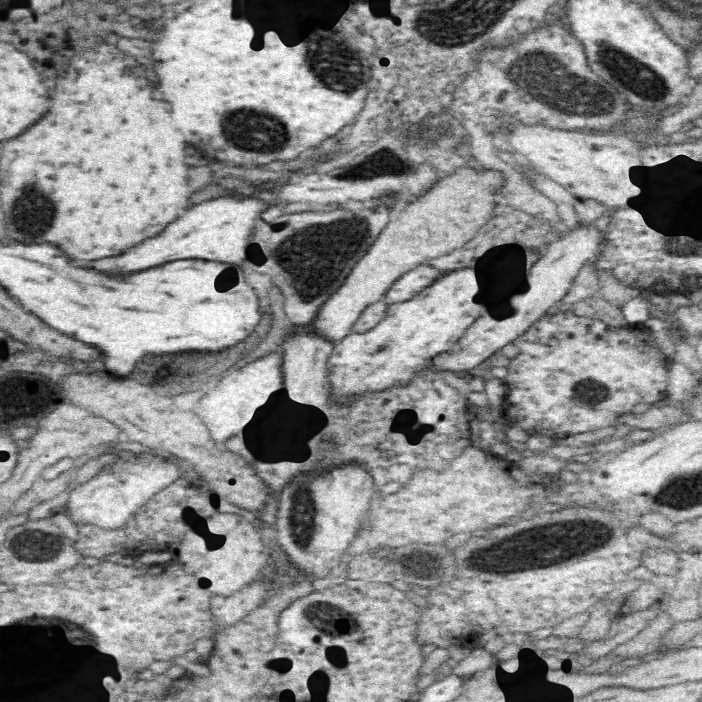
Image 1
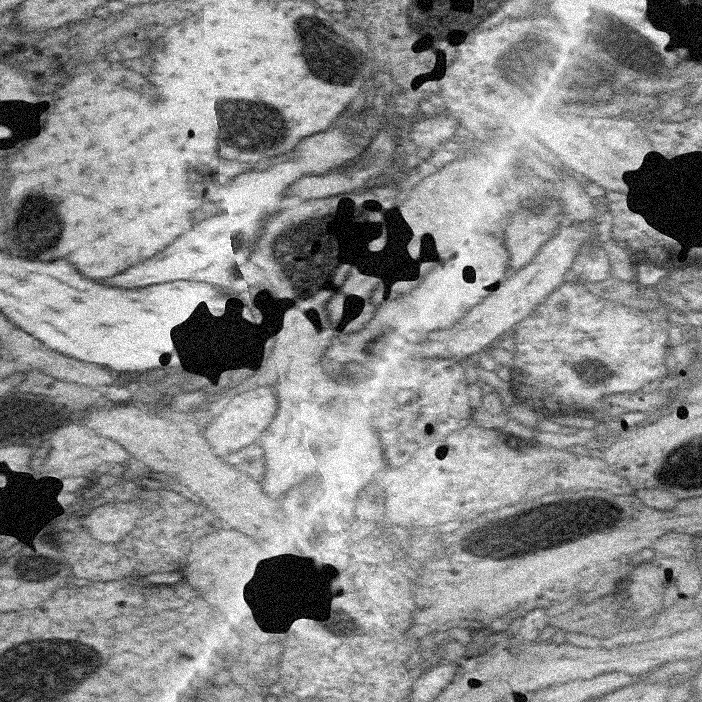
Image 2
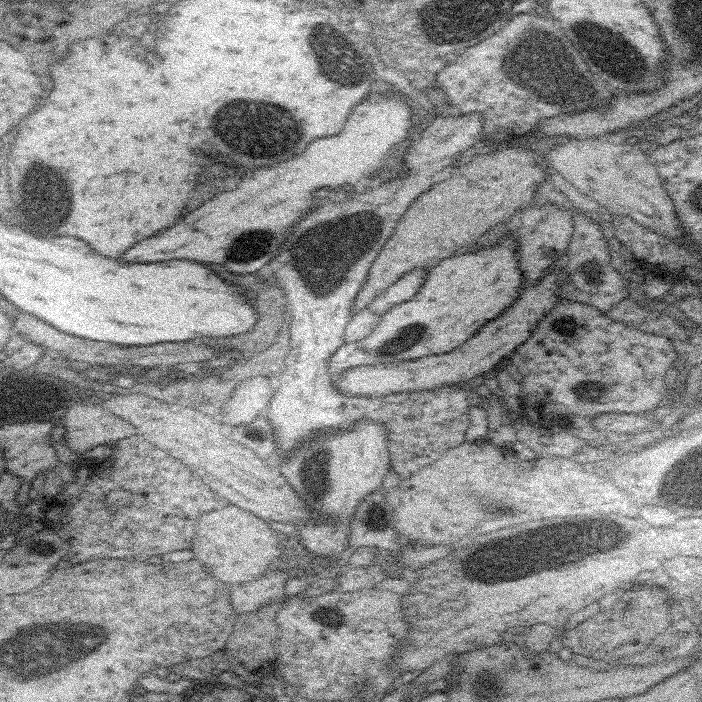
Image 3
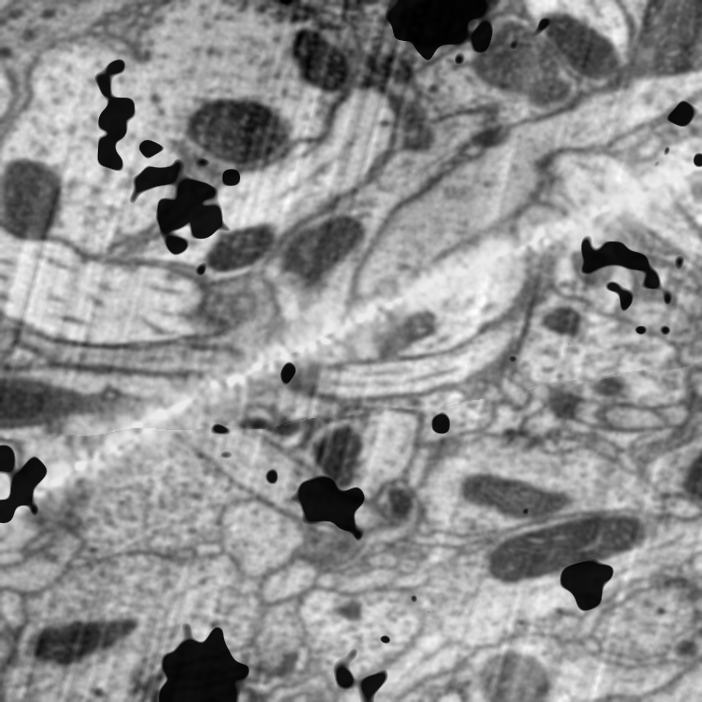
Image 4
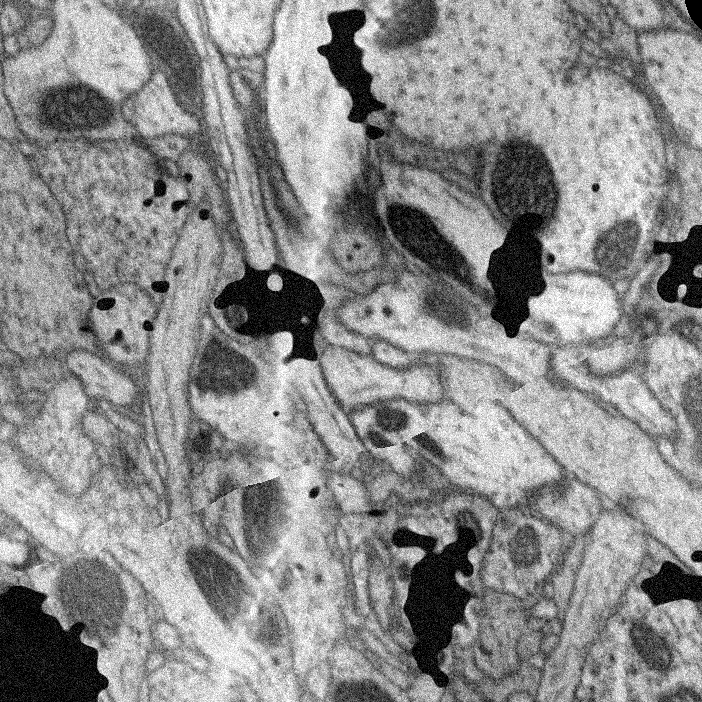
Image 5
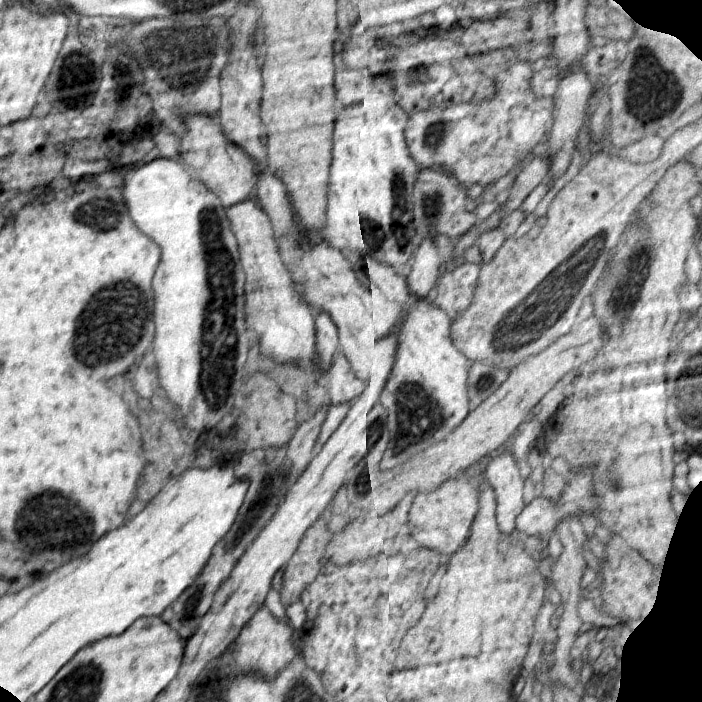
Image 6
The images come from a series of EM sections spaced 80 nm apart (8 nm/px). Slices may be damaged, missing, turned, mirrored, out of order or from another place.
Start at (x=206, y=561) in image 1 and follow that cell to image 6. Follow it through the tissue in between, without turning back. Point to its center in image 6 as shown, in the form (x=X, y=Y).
(x=441, y=521)

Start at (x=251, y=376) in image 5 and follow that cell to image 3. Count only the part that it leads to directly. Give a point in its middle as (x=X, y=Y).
(x=332, y=476)

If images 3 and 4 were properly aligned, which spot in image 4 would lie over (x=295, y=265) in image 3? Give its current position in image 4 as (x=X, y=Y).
(x=275, y=270)

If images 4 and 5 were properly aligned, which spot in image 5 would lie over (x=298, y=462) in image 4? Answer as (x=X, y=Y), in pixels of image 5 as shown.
(x=198, y=334)

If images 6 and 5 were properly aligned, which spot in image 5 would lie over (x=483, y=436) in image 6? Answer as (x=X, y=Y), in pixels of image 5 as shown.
(x=167, y=405)

